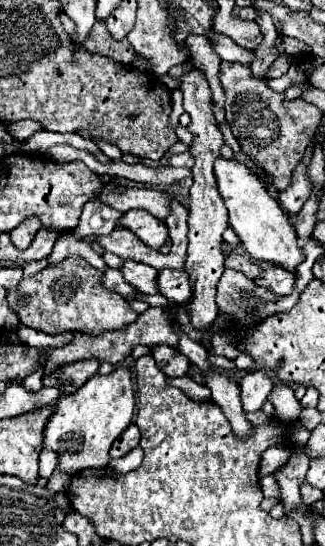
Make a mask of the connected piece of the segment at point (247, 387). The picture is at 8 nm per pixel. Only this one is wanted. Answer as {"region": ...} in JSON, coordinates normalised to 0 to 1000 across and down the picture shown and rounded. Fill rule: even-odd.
{"region":[[[766,678],[742,692],[742,736],[754,755],[791,755],[803,751],[803,740],[822,733],[828,718],[840,711],[840,700],[828,685],[809,678]]]}

